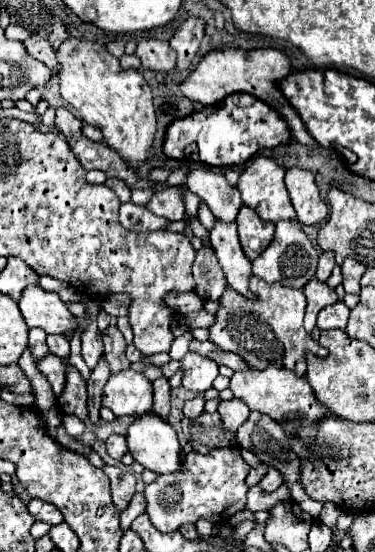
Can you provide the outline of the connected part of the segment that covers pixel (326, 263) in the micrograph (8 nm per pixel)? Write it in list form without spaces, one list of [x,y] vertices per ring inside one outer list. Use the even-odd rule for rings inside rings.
[[[322,252],[320,254],[320,262],[318,262],[318,270],[316,270],[316,278],[320,282],[326,282],[332,274],[332,268],[336,266],[334,262],[334,252]]]

